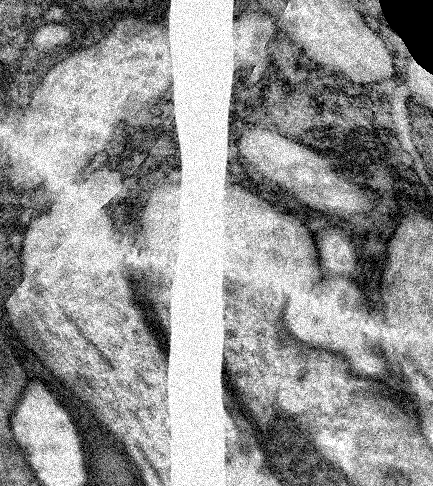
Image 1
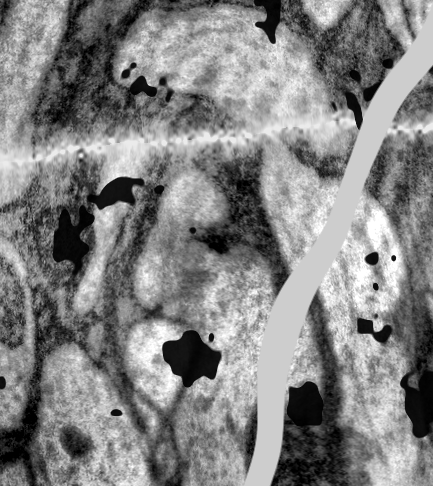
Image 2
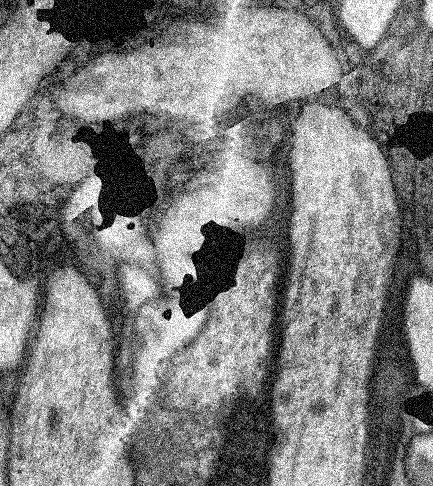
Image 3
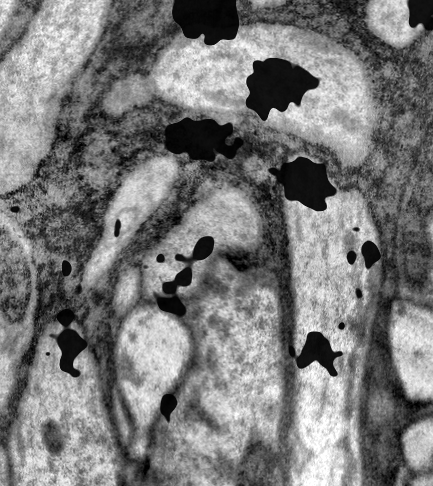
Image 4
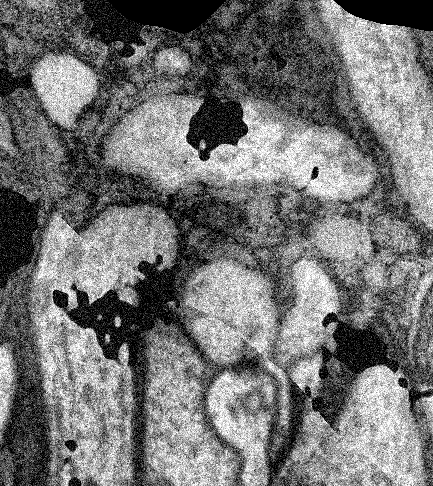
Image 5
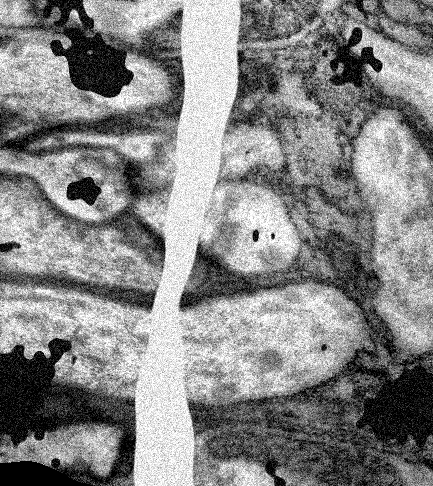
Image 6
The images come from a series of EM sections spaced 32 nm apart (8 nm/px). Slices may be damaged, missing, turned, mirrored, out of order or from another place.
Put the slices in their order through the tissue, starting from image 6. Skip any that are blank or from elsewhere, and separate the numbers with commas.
6, 5, 3, 1, 4, 2

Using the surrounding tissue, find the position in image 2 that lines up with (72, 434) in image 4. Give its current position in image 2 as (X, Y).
(94, 431)

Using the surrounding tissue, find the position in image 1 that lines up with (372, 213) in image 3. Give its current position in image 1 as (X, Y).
(32, 303)

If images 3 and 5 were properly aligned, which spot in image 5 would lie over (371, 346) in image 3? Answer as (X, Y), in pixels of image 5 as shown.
(50, 414)

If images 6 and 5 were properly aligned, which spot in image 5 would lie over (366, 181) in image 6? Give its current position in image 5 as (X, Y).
(316, 191)

